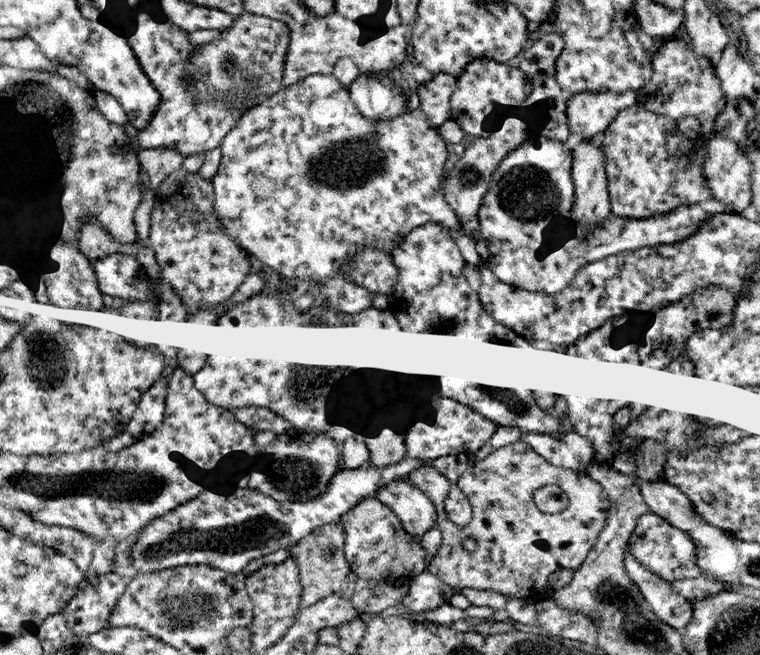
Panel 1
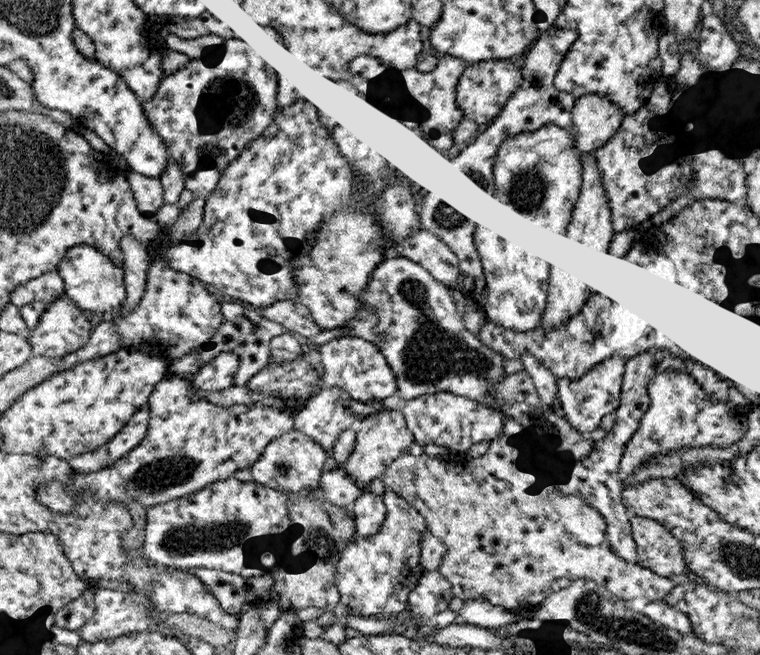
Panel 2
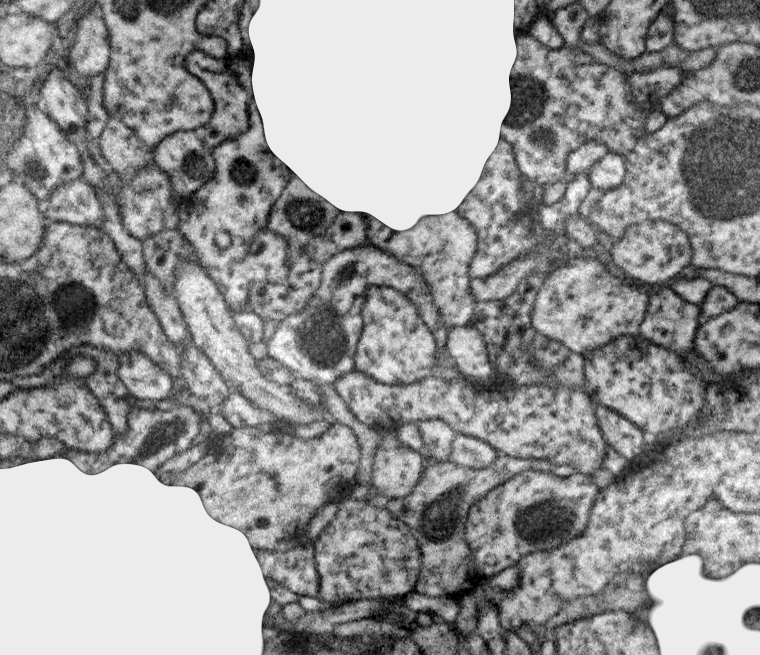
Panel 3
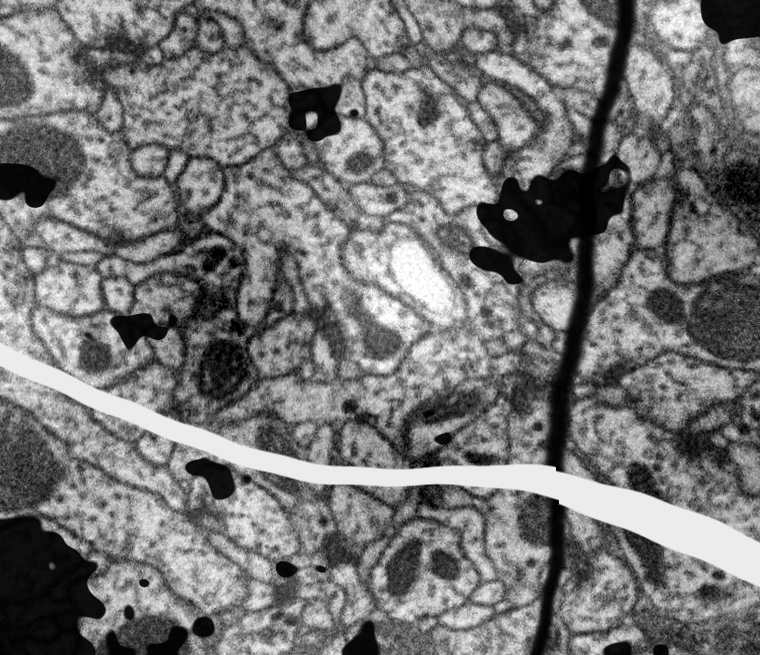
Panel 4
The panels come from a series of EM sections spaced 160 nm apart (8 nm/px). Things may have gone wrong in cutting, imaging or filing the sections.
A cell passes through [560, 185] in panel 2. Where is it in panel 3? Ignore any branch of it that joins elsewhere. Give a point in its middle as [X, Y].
[249, 173]

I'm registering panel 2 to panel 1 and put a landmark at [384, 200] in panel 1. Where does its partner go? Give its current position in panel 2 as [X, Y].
[370, 233]

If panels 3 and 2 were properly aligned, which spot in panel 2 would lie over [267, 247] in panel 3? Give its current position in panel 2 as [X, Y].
[486, 257]

